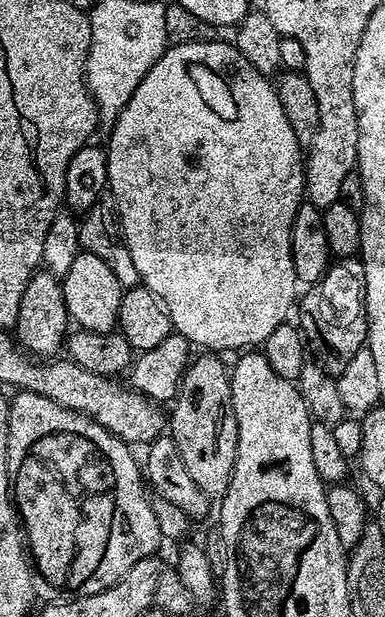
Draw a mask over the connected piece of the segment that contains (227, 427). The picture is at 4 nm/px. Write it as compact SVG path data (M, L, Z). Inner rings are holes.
M197 354L190 359L177 395L171 401L167 432L172 436L187 474L211 498L224 496L237 461L237 419L231 402L230 369L220 355ZM201 355L201 356L197 356Z

